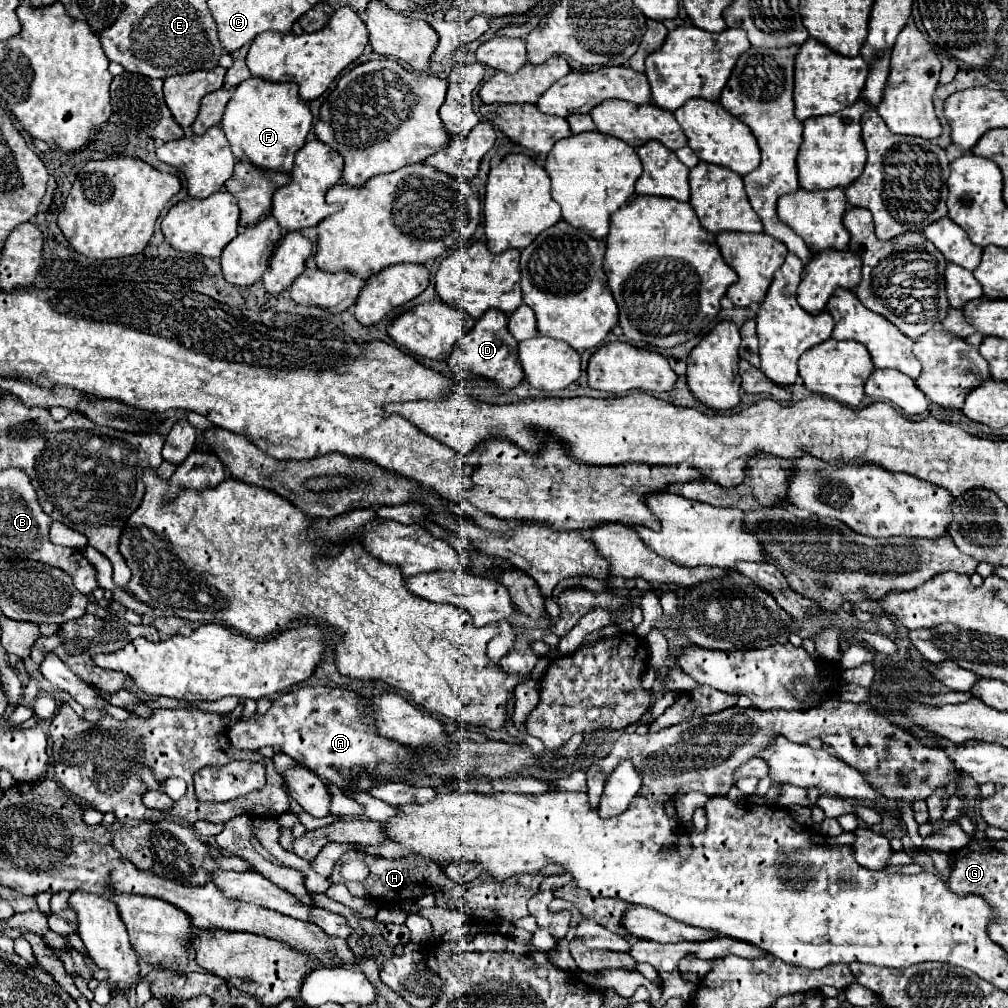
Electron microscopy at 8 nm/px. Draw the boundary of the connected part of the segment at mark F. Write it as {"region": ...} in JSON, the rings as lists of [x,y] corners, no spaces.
{"region":[[[250,78],[234,90],[220,126],[236,160],[250,162],[262,170],[288,174],[294,166],[294,154],[304,146],[312,128],[312,114],[306,102],[298,96],[298,86],[294,82],[268,82],[262,78]]]}

